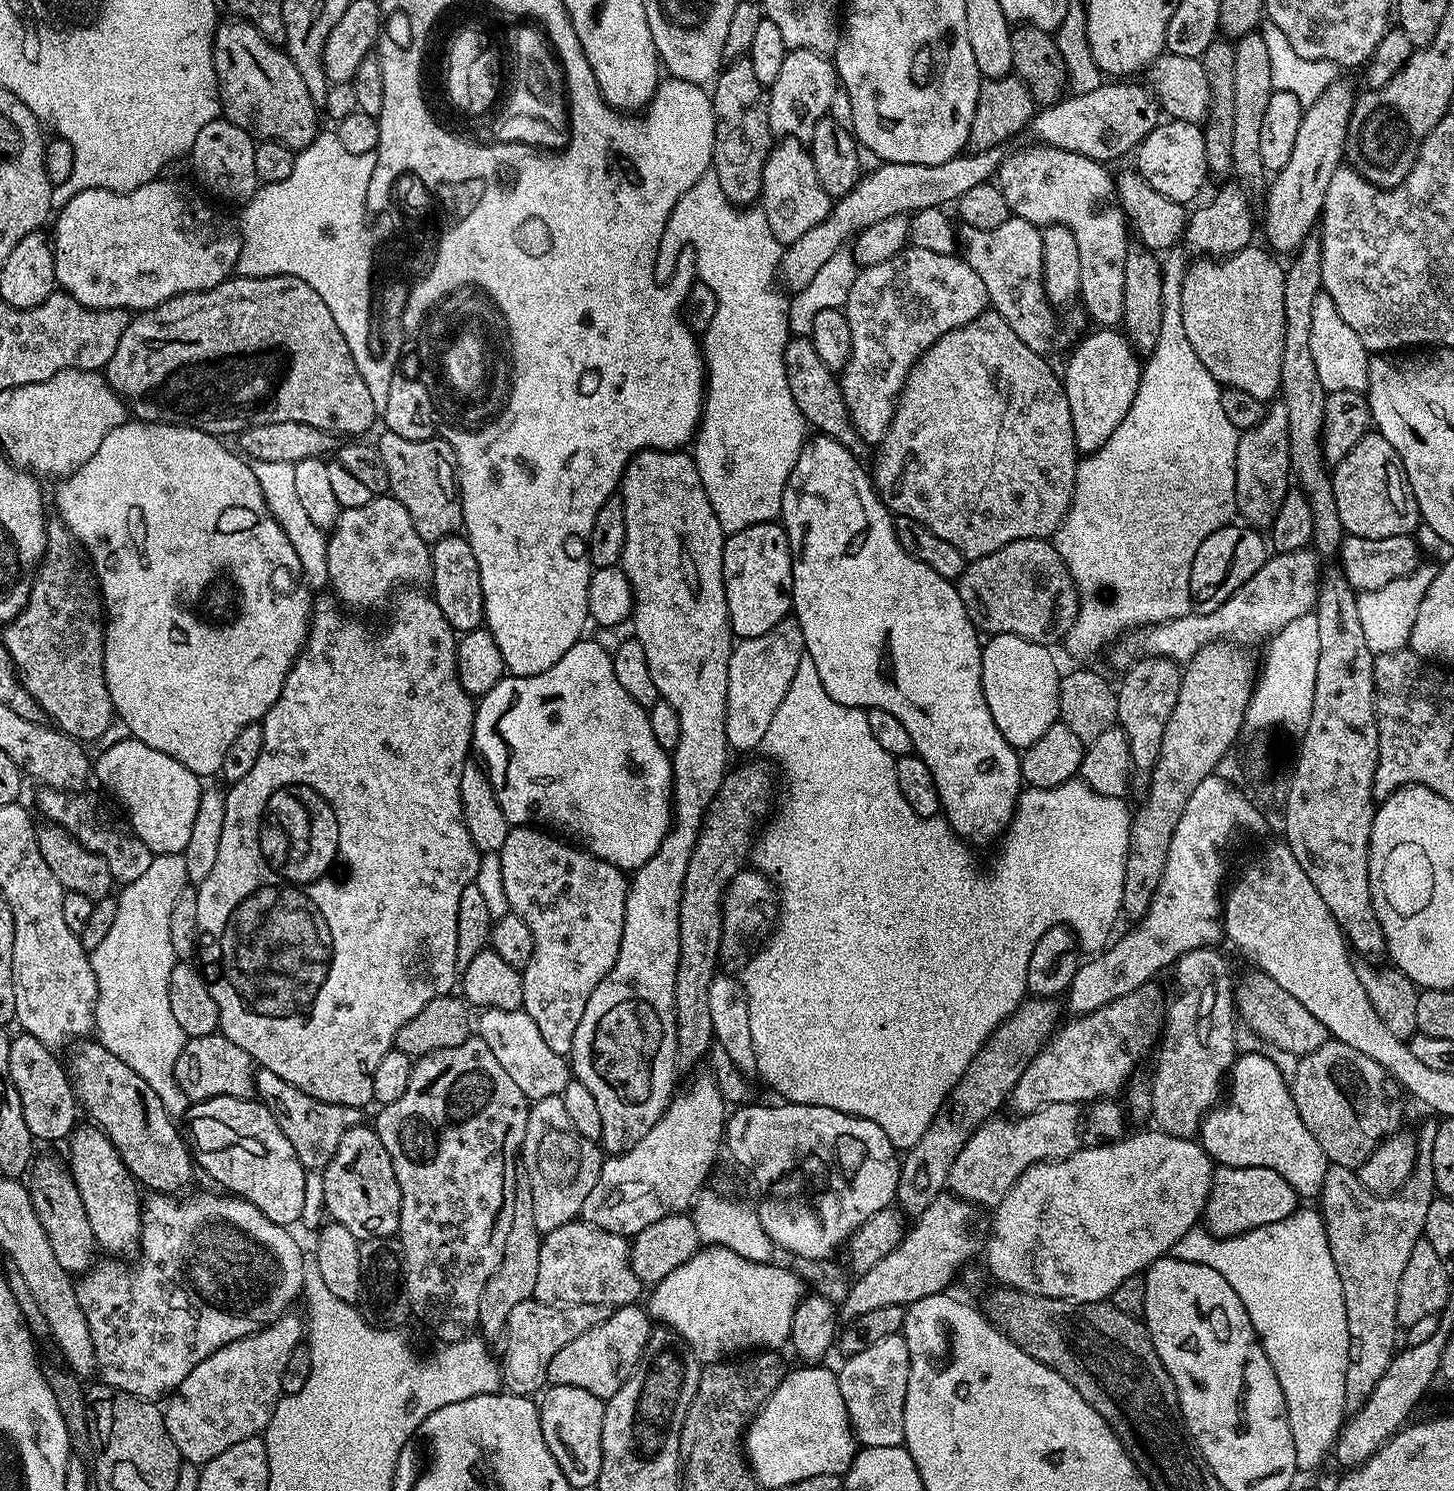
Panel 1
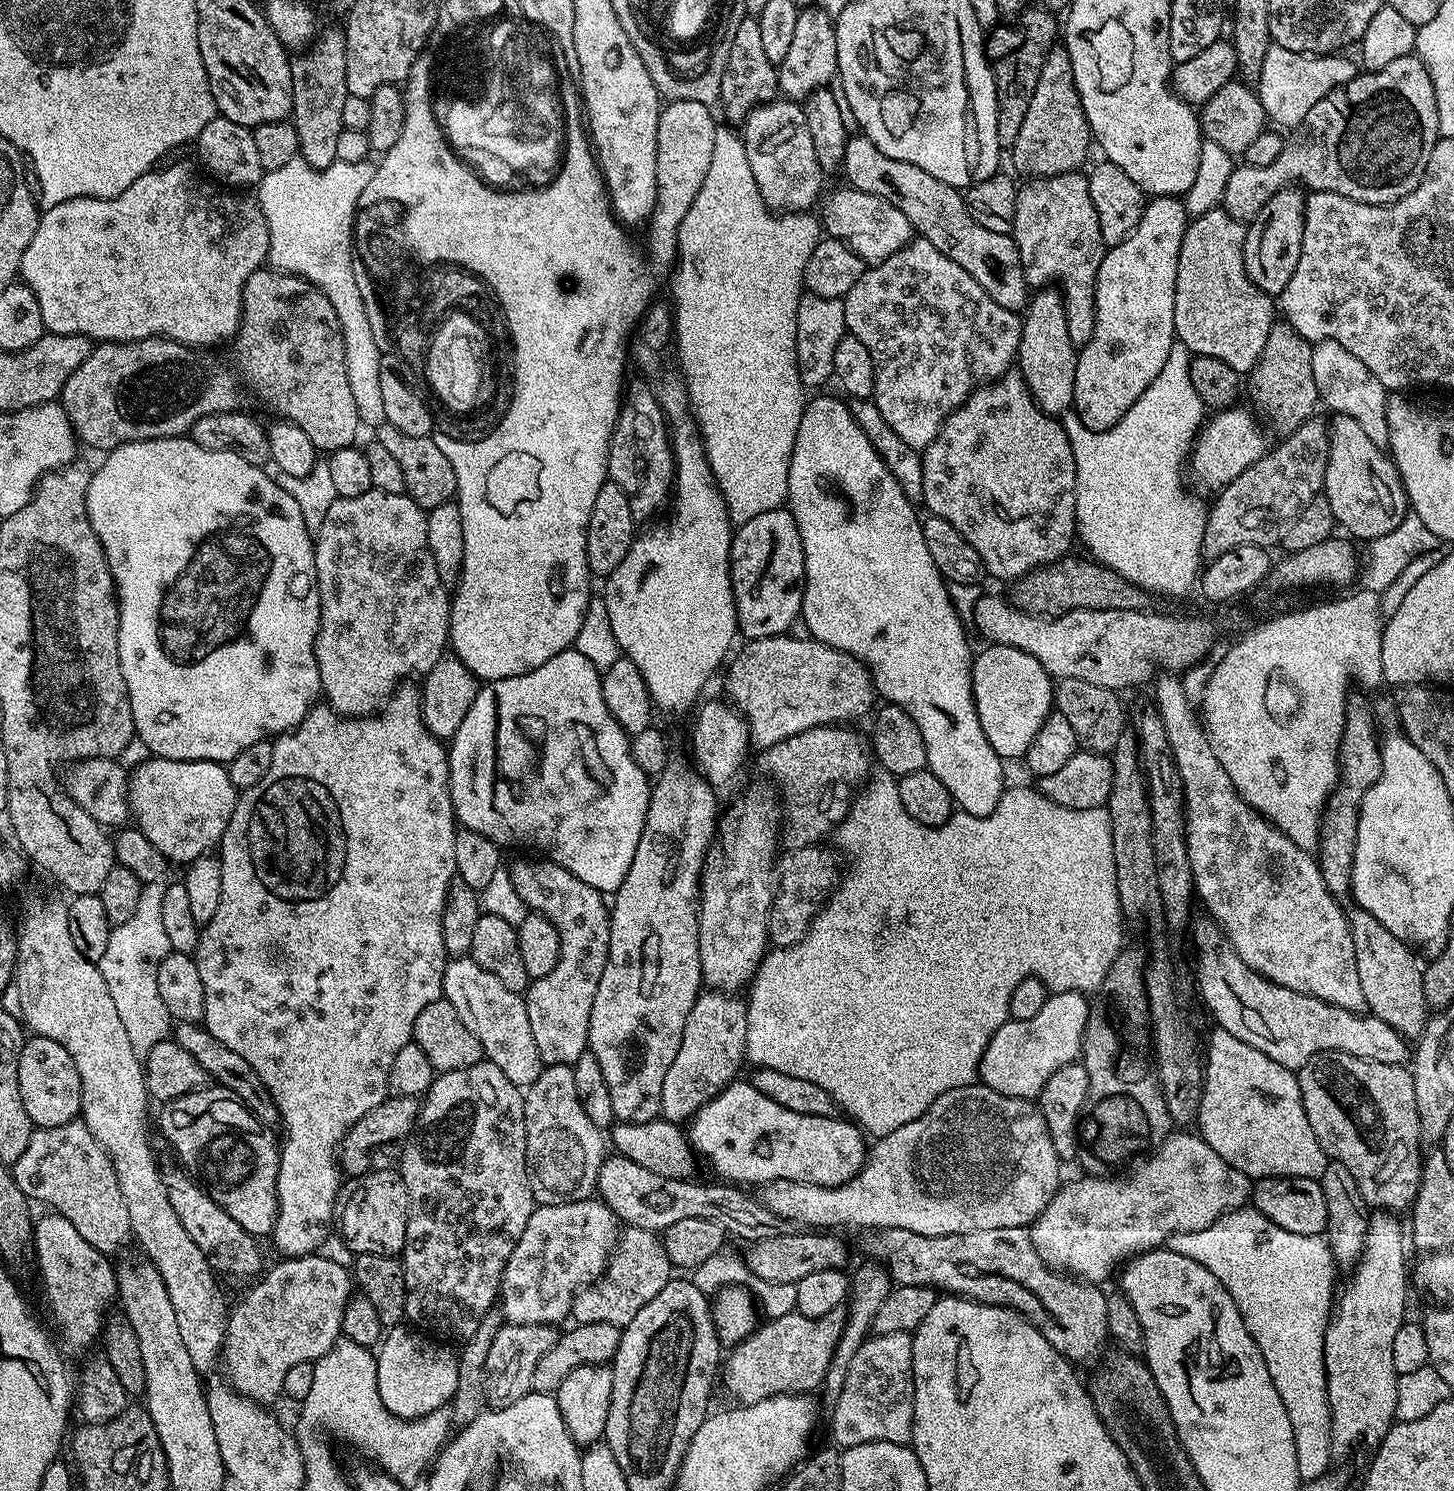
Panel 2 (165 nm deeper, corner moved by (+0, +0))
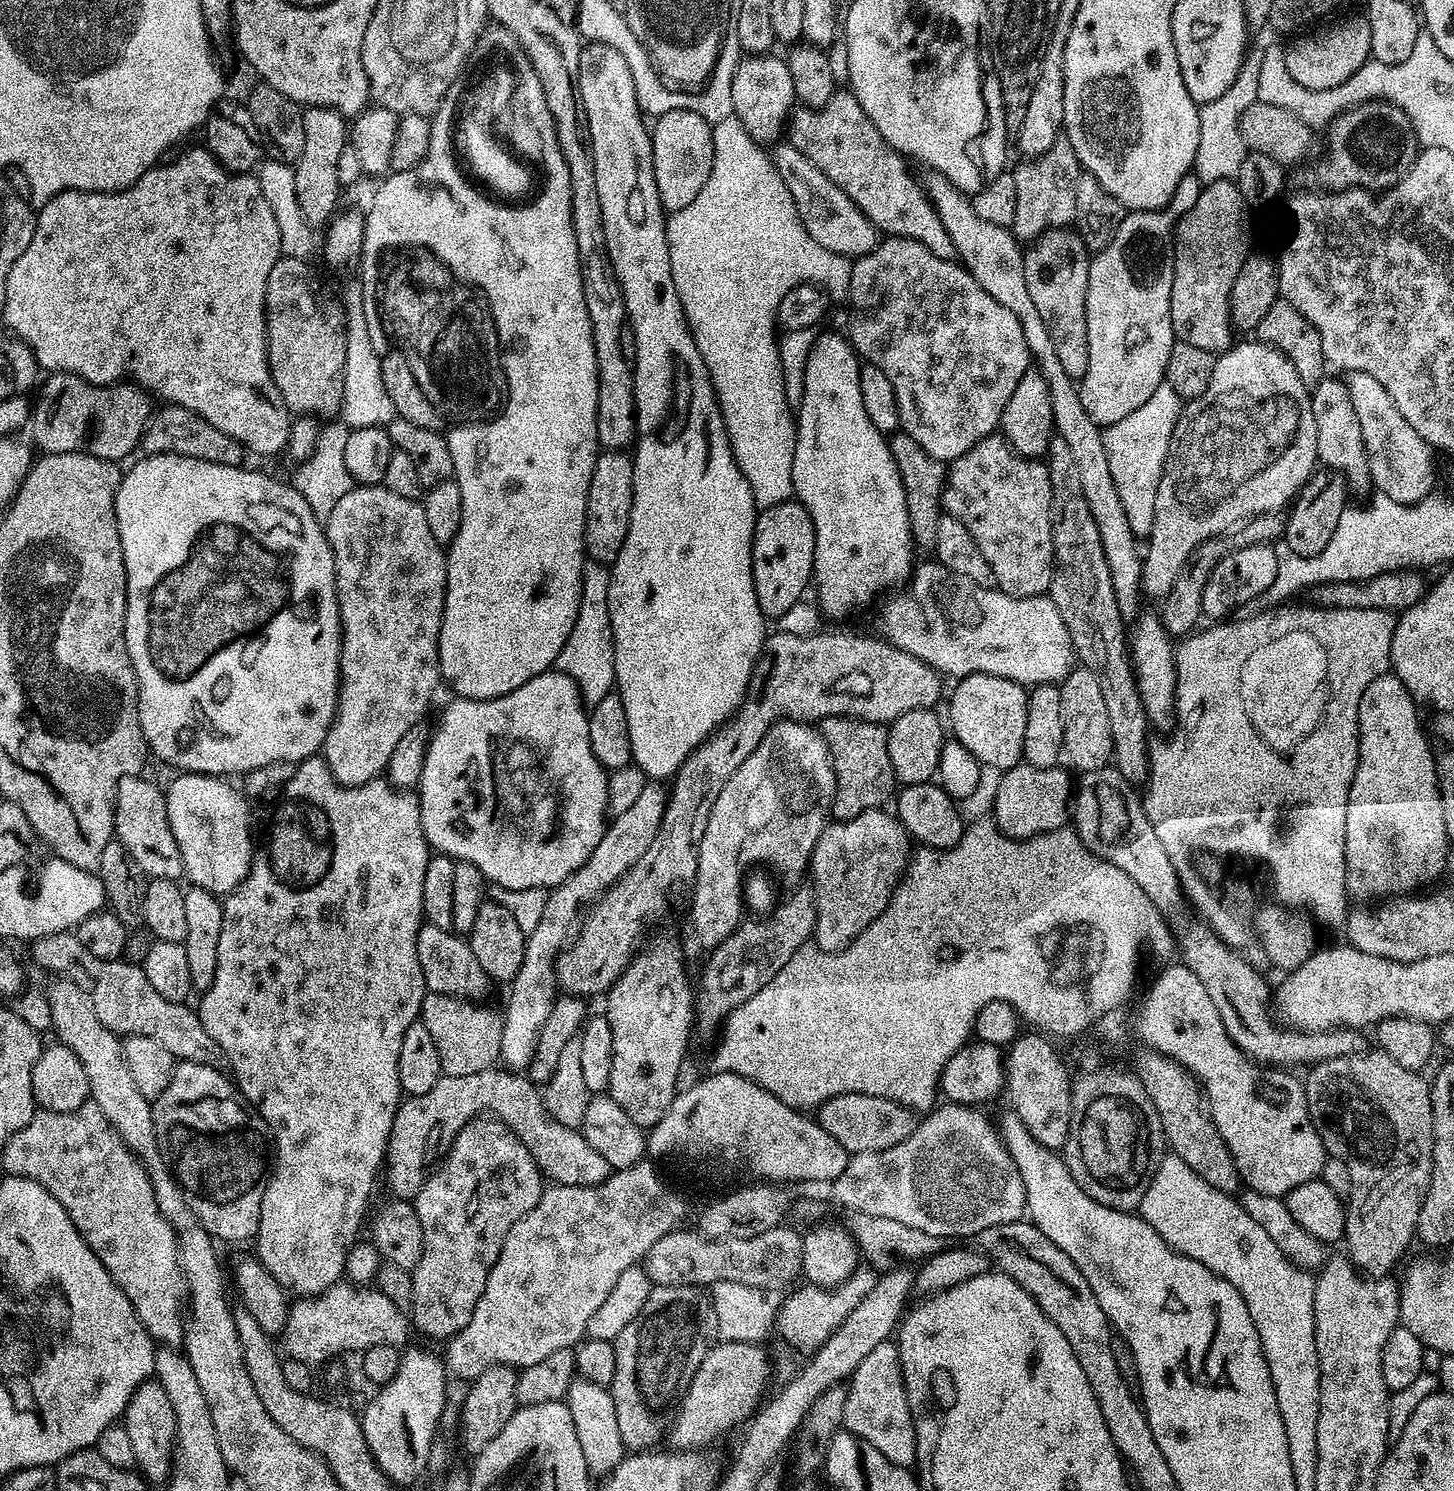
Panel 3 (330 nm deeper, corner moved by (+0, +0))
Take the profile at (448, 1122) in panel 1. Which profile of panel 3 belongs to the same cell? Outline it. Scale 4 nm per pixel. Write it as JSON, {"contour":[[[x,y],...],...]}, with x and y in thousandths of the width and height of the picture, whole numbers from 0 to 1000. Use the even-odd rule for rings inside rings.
{"contour":[[[328,750],[320,755],[312,763],[311,769],[302,779],[300,785],[298,789],[296,787],[292,791],[285,805],[287,820],[290,820],[292,840],[286,850],[283,851],[285,868],[282,885],[285,893],[287,891],[290,895],[305,900],[323,887],[329,876],[329,871],[331,871],[334,865],[334,857],[337,857],[337,852],[340,846],[343,846],[343,841],[345,841],[348,828],[351,828],[354,820],[367,812],[376,797],[371,795],[373,787],[365,771],[362,771],[360,766],[340,750]]]}

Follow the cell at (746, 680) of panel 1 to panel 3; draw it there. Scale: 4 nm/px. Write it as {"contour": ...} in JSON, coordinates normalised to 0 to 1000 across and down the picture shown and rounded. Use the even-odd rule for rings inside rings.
{"contour":[[[444,525],[439,535],[428,546],[420,548],[420,552],[415,556],[414,565],[409,567],[409,573],[406,573],[404,578],[395,586],[392,586],[392,589],[379,596],[376,605],[371,607],[366,624],[362,626],[360,632],[360,645],[356,653],[351,658],[350,663],[352,663],[349,665],[349,674],[345,676],[347,690],[344,711],[346,716],[360,720],[365,715],[373,688],[384,670],[381,651],[382,643],[398,628],[402,610],[411,606],[419,596],[422,596],[435,583],[436,578],[439,578],[439,575],[444,573],[447,565],[450,565],[460,535],[460,532],[454,529],[456,528],[453,525]]]}

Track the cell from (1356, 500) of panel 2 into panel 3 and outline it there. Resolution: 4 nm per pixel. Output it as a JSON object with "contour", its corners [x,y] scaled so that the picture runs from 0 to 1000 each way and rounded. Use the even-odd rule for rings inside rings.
{"contour":[[[911,254],[902,261],[904,286],[906,286],[907,311],[911,315],[922,317],[931,331],[938,330],[944,325],[944,318],[941,312],[941,302],[937,295],[937,286],[934,284],[934,277],[928,268],[928,262],[924,254]]]}

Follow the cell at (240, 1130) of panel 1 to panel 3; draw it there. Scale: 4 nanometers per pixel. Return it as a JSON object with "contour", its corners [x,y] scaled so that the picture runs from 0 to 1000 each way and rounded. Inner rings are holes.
{"contour":[[[122,713],[114,731],[111,731],[108,738],[104,738],[106,758],[110,773],[116,780],[121,795],[146,832],[173,832],[177,825],[180,801],[186,788],[186,760],[176,744],[154,720],[152,717],[145,716],[144,714]]]}

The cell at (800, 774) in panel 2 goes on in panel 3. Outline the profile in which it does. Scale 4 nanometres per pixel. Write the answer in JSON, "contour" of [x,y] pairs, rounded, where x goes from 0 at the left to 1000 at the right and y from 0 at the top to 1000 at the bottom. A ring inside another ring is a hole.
{"contour":[[[569,480],[563,484],[563,490],[569,499],[575,516],[575,532],[572,536],[572,547],[575,550],[590,549],[596,543],[601,543],[614,536],[617,528],[616,520],[612,514],[611,489],[598,483],[589,483],[587,480]]]}

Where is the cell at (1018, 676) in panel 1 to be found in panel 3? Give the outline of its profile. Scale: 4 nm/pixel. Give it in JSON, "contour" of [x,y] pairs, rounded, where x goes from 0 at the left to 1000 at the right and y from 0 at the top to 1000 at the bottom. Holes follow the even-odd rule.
{"contour":[[[670,452],[664,453],[660,457],[660,459],[655,464],[655,470],[652,472],[652,480],[653,484],[653,491],[656,496],[675,513],[687,516],[693,516],[702,512],[704,506],[704,493],[706,492],[706,474],[707,473],[707,464],[705,459],[699,458],[698,456],[686,455],[684,452]]]}

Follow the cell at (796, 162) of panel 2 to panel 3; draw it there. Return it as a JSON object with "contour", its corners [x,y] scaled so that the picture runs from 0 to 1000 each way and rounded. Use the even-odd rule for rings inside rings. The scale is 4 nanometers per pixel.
{"contour":[[[517,36],[510,40],[504,50],[503,62],[505,77],[519,94],[534,95],[537,93],[548,69],[546,52],[543,52],[541,40],[536,38],[536,40],[534,36]]]}

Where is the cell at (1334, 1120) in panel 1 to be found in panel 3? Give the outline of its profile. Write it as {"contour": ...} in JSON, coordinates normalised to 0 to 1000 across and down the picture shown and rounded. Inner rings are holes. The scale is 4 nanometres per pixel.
{"contour":[[[939,704],[935,707],[921,708],[914,711],[909,711],[907,714],[903,714],[899,717],[900,724],[896,725],[898,731],[898,739],[901,744],[901,750],[906,758],[906,761],[911,767],[911,771],[913,775],[920,775],[926,779],[928,784],[928,793],[930,793],[930,801],[926,805],[926,822],[924,823],[924,834],[927,834],[926,842],[942,856],[952,857],[955,853],[966,842],[966,839],[970,836],[971,832],[975,831],[974,823],[975,822],[975,814],[978,812],[978,806],[981,803],[981,798],[983,795],[983,787],[985,787],[985,745],[983,744],[983,727],[981,724],[979,724],[977,719],[967,718],[967,715],[961,715],[956,707],[948,704]]]}

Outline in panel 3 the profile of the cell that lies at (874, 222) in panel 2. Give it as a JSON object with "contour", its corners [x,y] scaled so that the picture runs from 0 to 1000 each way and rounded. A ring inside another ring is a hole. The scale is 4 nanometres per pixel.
{"contour":[[[536,95],[530,100],[531,109],[535,117],[538,117],[538,122],[541,122],[541,127],[543,127],[543,133],[546,133],[546,138],[549,138],[549,146],[552,146],[552,152],[563,162],[563,165],[568,165],[568,168],[574,168],[574,170],[579,170],[584,173],[595,172],[604,163],[604,154],[597,148],[589,136],[579,128],[553,102],[549,101],[541,95]]]}

